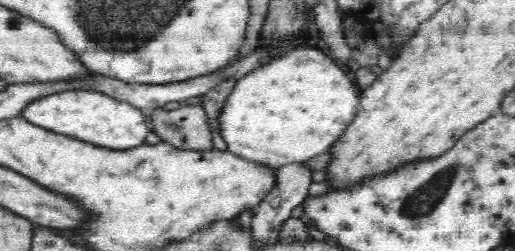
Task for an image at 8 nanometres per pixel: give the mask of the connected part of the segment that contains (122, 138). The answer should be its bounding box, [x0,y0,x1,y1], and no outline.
[22,89,151,149]

